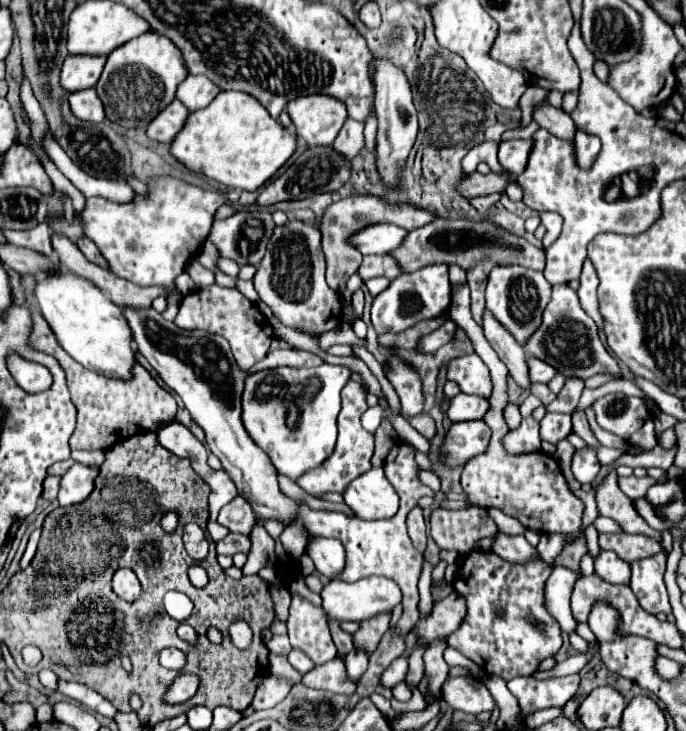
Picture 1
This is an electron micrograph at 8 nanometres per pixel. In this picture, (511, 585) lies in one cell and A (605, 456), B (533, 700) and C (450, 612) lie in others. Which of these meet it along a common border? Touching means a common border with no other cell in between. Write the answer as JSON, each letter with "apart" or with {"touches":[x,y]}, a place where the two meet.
{"A":"apart","B":{"touches":[518,676]},"C":{"touches":[465,610]}}

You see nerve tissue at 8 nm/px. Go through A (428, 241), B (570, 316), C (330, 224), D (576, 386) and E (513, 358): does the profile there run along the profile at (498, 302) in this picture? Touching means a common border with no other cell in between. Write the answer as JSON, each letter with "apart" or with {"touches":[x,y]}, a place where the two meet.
{"A":{"touches":[521,265]},"B":{"touches":[541,315]},"C":"apart","D":"apart","E":{"touches":[505,326]}}

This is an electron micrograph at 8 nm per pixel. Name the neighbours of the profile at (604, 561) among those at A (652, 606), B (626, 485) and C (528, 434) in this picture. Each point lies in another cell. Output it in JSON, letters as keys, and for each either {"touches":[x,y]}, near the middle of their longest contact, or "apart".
{"A":{"touches":[630,575]},"B":"apart","C":"apart"}

